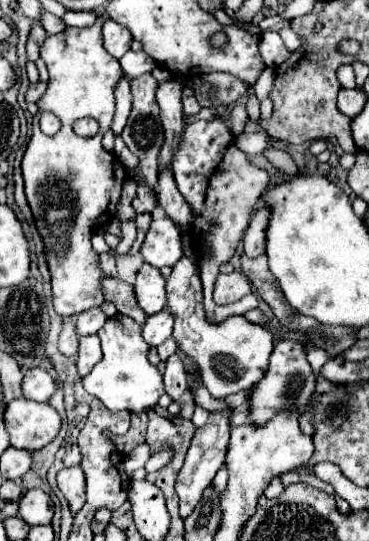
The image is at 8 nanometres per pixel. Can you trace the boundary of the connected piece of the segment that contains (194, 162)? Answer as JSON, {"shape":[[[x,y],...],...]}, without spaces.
{"shape":[[[221,119],[187,123],[181,131],[181,139],[177,143],[171,167],[179,193],[183,195],[183,199],[195,215],[189,235],[193,237],[195,249],[199,251],[199,277],[203,285],[203,307],[207,321],[223,323],[231,315],[245,315],[249,309],[257,307],[255,295],[247,295],[239,299],[235,305],[217,305],[213,303],[211,293],[219,273],[217,267],[227,263],[235,255],[237,245],[253,217],[257,197],[269,185],[269,175],[265,169],[255,167],[245,157],[245,153],[241,153],[235,147],[233,135]]]}

